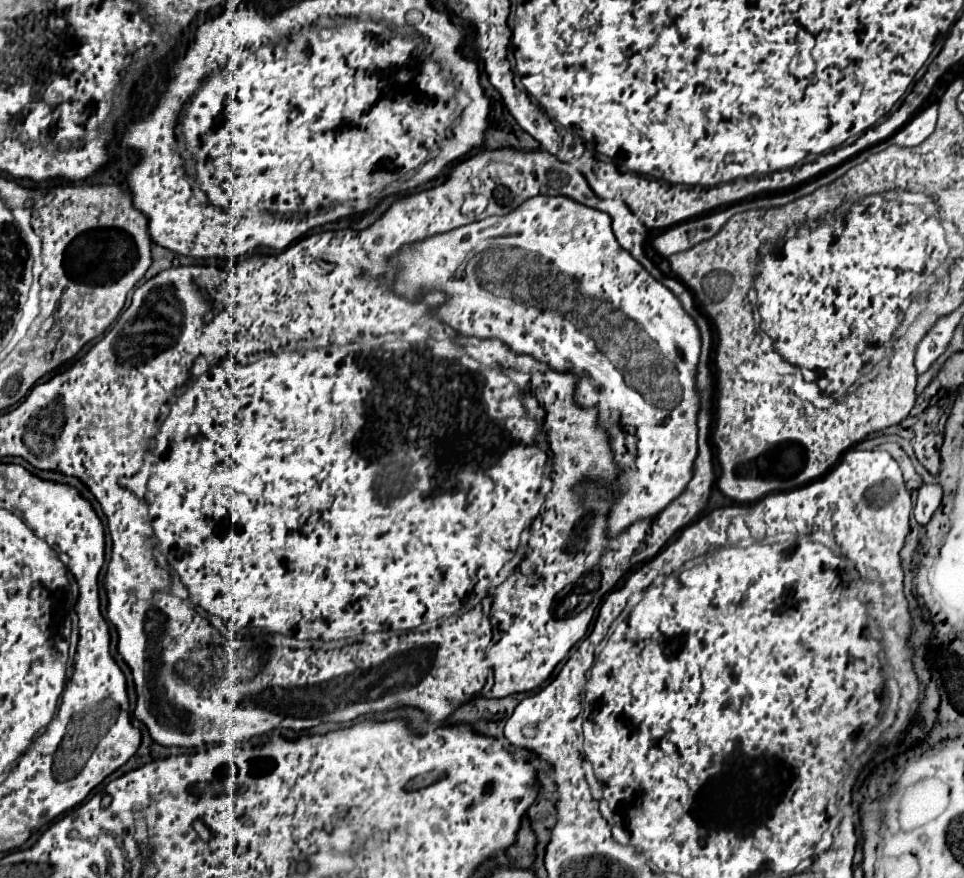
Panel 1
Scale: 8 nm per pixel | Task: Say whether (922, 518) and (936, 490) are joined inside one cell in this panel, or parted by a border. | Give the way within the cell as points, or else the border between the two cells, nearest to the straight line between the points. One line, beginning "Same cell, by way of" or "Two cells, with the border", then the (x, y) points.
Same cell, by way of (925, 518)

